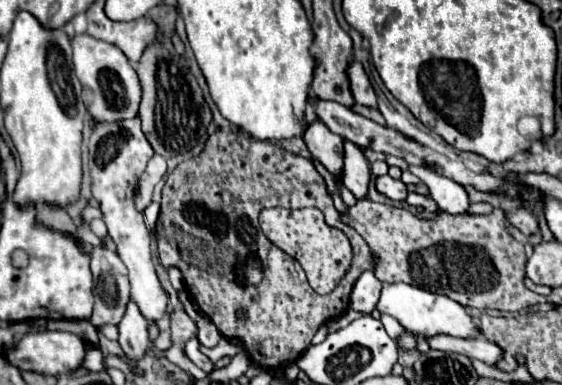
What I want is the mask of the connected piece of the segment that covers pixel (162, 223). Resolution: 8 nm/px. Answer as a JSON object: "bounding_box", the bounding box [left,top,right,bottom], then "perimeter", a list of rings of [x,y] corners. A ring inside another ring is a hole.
{"bounding_box":[157,131,373,369],"perimeter":[[[219,131],[217,137],[209,139],[203,155],[187,163],[181,163],[167,177],[167,185],[163,187],[163,199],[161,199],[161,213],[157,221],[157,235],[165,237],[171,247],[171,255],[167,253],[163,255],[163,263],[171,263],[171,265],[163,265],[163,267],[167,271],[171,267],[181,269],[183,281],[189,287],[193,301],[215,323],[219,333],[225,335],[227,339],[241,341],[251,361],[263,369],[279,369],[279,367],[287,367],[295,363],[301,357],[301,353],[309,347],[317,329],[327,319],[335,319],[343,311],[347,311],[349,293],[355,279],[365,269],[373,269],[367,243],[351,227],[339,221],[339,211],[333,207],[331,195],[325,189],[325,181],[315,171],[311,159],[293,155],[275,143],[257,141],[251,135],[243,135],[241,131],[237,133]],[[179,183],[189,183],[189,193]],[[265,207],[287,207],[287,209],[317,207],[323,211],[325,217],[333,217],[335,229],[341,229],[343,233],[347,233],[347,239],[351,241],[351,247],[353,247],[353,261],[349,271],[339,281],[339,285],[331,291],[331,295],[315,293],[309,287],[303,271],[291,271],[295,261],[291,263],[291,257],[285,251],[279,251],[279,247],[271,245],[271,241],[263,237],[257,217]],[[237,307],[247,309],[245,321],[237,319],[235,315]]]}

